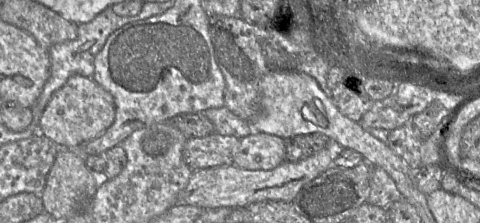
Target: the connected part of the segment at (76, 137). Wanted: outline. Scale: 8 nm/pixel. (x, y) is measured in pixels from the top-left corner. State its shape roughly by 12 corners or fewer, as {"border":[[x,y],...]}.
{"border":[[76,74],[50,98],[39,132],[78,148],[114,120],[112,95]]}

